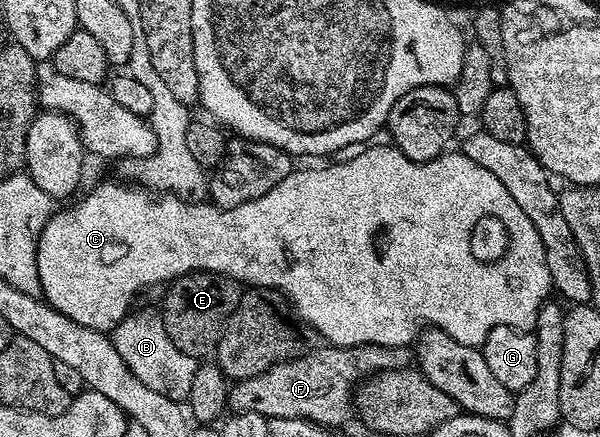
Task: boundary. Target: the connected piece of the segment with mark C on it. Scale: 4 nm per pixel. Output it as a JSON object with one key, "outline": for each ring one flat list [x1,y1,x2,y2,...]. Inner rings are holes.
{"outline":[[380,144,370,147,367,152,354,157,353,160,332,161,331,166,319,166,316,170,292,169,291,174,285,176,285,180,281,180,279,186,269,188,265,196,257,196,257,200,237,204,237,208,232,210,220,210,210,201,188,200,174,194,153,196,152,191,142,185,139,187,126,186,123,182,103,182,100,186,93,187,84,198,76,197,68,210,56,209,55,213,43,222,35,259,42,297,48,306,52,306,69,320,90,330,110,332,129,313,133,306,131,301,146,286,155,286,158,282,170,284,185,274,206,272,223,274,226,278,235,279,244,287,258,288,264,292,275,292,275,289,279,289,291,301,296,314,294,317,302,325,317,331,324,343,333,346,411,346,413,335,416,333,415,322,424,322,424,327,441,329,461,344,482,347,485,336,489,336,489,332,498,326,516,326,519,330,534,327,543,303,552,297,553,287,549,276,549,264,545,264,545,248,541,244,541,236,537,236,533,220,529,220,529,216,521,212,517,200,509,196,509,188,505,188,505,184,501,184,501,180,497,180,493,172,481,168,477,160,469,160,469,156,462,152,451,153,444,152,428,162,411,162,395,145]]}

